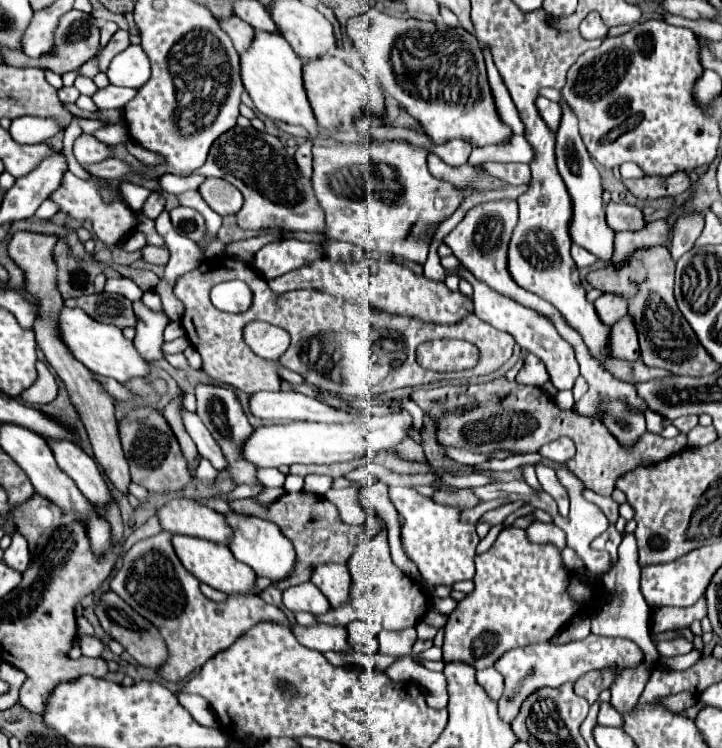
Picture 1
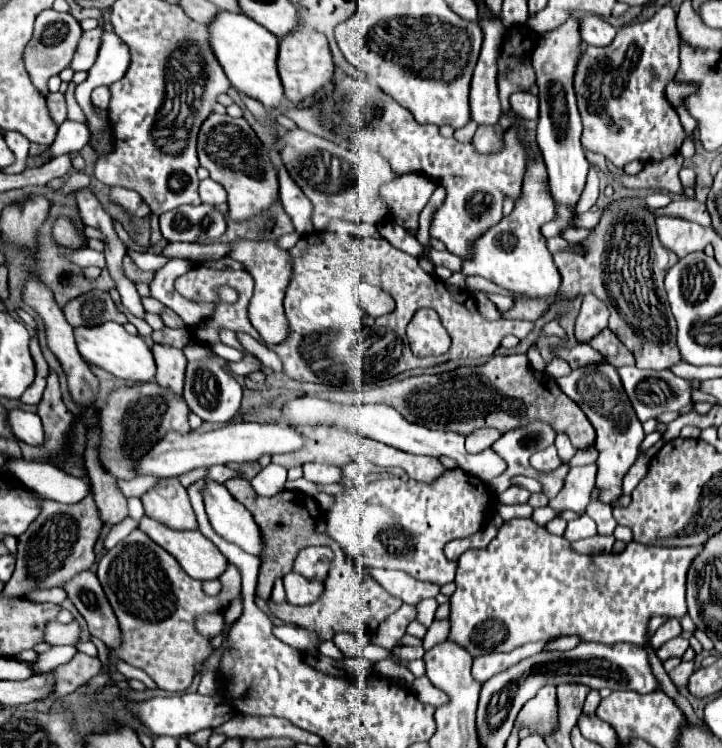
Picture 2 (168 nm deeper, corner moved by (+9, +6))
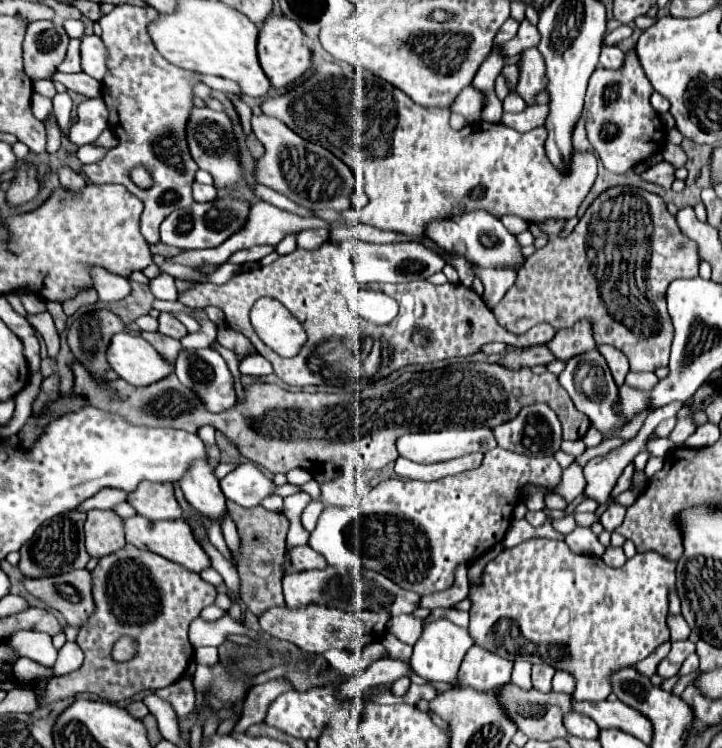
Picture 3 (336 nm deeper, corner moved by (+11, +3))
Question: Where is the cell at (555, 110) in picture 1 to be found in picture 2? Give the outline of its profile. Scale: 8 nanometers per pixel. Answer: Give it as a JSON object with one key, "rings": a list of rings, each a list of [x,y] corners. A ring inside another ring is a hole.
{"rings":[[[523,91],[523,93],[513,93],[509,97],[513,111],[517,111],[525,119],[537,119],[539,117],[539,99],[537,95]]]}

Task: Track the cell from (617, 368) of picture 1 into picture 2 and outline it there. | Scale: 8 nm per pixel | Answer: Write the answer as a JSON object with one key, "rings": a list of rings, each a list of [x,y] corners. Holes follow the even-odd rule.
{"rings":[[[581,343],[577,347],[571,347],[571,349],[557,349],[557,355],[561,359],[565,359],[573,369],[579,369],[579,367],[585,367],[585,365],[597,365],[597,363],[605,363],[605,357],[591,349],[587,343]]]}

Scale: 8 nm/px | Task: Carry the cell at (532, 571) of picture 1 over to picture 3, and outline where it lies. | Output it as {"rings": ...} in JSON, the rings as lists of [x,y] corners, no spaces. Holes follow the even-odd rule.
{"rings":[[[535,538],[529,542],[523,542],[515,548],[503,550],[495,560],[491,560],[483,572],[483,582],[479,586],[471,586],[469,598],[473,602],[471,606],[471,622],[469,622],[469,634],[473,636],[475,644],[481,644],[489,652],[495,652],[507,660],[527,660],[531,664],[549,664],[555,670],[563,670],[575,678],[575,692],[573,696],[577,700],[587,700],[587,702],[601,702],[611,694],[611,676],[619,672],[621,668],[635,666],[643,658],[647,658],[657,646],[669,640],[669,626],[667,626],[667,594],[669,590],[675,588],[675,562],[669,562],[655,552],[645,552],[645,554],[635,554],[631,560],[627,560],[621,568],[609,568],[601,558],[599,564],[591,556],[581,556],[573,554],[569,546],[563,540],[545,540],[545,538]]]}

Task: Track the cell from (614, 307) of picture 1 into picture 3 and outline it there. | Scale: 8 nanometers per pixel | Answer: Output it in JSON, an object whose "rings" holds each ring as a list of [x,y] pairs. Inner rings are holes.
{"rings":[[[575,324],[569,330],[559,330],[553,340],[547,342],[547,348],[557,360],[569,360],[569,356],[577,356],[595,348],[593,332],[589,332],[589,324]]]}

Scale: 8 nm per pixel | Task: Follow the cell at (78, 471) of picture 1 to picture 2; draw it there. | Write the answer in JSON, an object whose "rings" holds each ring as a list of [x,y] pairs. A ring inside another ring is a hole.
{"rings":[[[11,409],[9,421],[11,421],[13,433],[21,441],[25,441],[27,445],[37,447],[37,445],[45,443],[45,431],[43,431],[43,423],[41,423],[39,415],[27,413],[27,411],[21,411],[21,409]]]}

